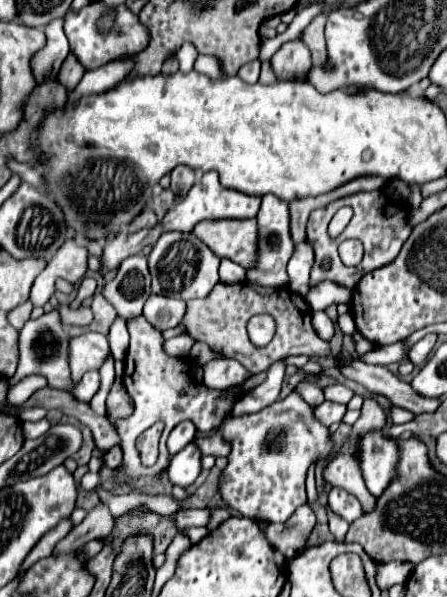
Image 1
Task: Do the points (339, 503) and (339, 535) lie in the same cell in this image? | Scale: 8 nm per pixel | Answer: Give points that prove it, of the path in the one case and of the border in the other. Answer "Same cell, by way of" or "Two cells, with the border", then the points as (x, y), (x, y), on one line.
Two cells, with the border (328, 509), (331, 510), (333, 514), (336, 514), (338, 517), (345, 519), (347, 522), (351, 522)

